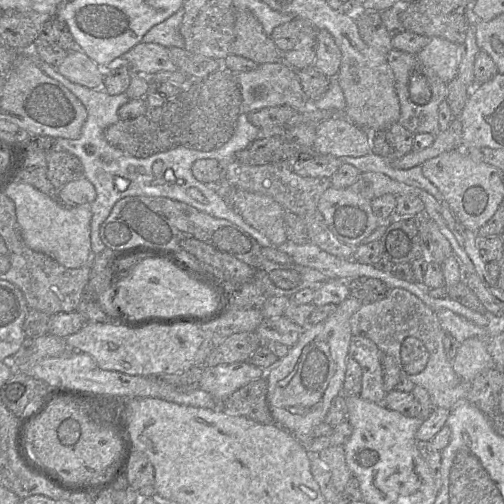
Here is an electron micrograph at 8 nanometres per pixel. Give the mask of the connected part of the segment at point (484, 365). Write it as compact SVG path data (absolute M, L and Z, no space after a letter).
M471 337L458 348L452 360L455 373L463 380L471 382L479 373L492 369L495 363L487 350L486 339Z

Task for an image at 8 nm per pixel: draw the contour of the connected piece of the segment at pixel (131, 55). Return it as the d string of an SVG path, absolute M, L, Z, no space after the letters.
M141 42L125 53L124 59L132 70L145 76L178 70L170 59L169 49L161 44Z

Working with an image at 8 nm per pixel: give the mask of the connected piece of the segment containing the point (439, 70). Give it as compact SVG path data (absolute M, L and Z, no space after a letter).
M429 38L425 47L417 53L417 57L445 83L458 75L459 45L447 39Z

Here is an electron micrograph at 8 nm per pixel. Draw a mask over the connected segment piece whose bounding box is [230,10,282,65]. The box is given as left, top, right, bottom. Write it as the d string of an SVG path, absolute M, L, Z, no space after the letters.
M236 10L235 38L230 54L250 59L259 64L281 61L281 52L267 36L262 25L249 10Z

